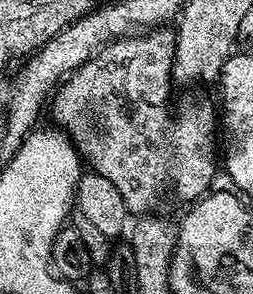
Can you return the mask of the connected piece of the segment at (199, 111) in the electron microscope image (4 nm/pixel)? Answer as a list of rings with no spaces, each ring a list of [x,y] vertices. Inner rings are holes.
[[[150,30],[145,34],[114,39],[106,47],[99,48],[89,60],[79,63],[65,82],[57,85],[48,104],[48,112],[54,115],[55,122],[72,141],[79,157],[120,190],[120,198],[124,198],[124,206],[130,214],[153,213],[157,209],[154,207],[165,198],[166,191],[173,184],[178,187],[180,199],[197,201],[211,191],[210,183],[214,180],[212,109],[192,105],[182,116],[182,129],[178,136],[166,136],[166,127],[170,124],[170,84],[174,75],[176,36],[173,31],[162,31]]]

